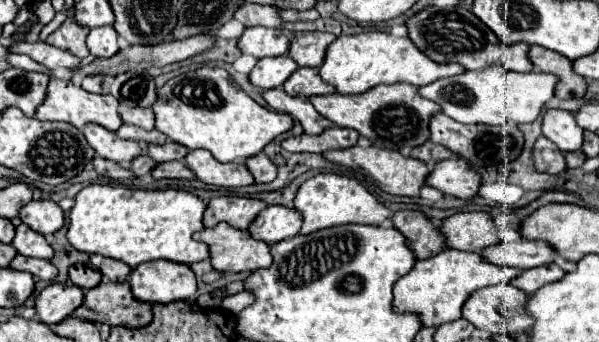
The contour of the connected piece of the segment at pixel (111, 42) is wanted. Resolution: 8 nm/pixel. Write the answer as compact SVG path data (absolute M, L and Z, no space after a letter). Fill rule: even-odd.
M113 26L93 28L87 36L87 48L95 58L111 58L119 48L119 36Z

